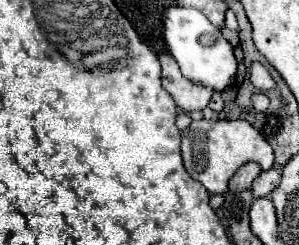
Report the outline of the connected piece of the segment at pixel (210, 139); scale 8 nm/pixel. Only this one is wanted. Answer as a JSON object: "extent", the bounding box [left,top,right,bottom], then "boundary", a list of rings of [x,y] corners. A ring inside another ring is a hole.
{"extent":[181,120,275,194],"boundary":[[[197,120],[181,132],[181,154],[185,170],[193,180],[203,184],[209,194],[225,194],[229,178],[245,162],[257,162],[269,170],[275,162],[269,142],[247,120]]]}

